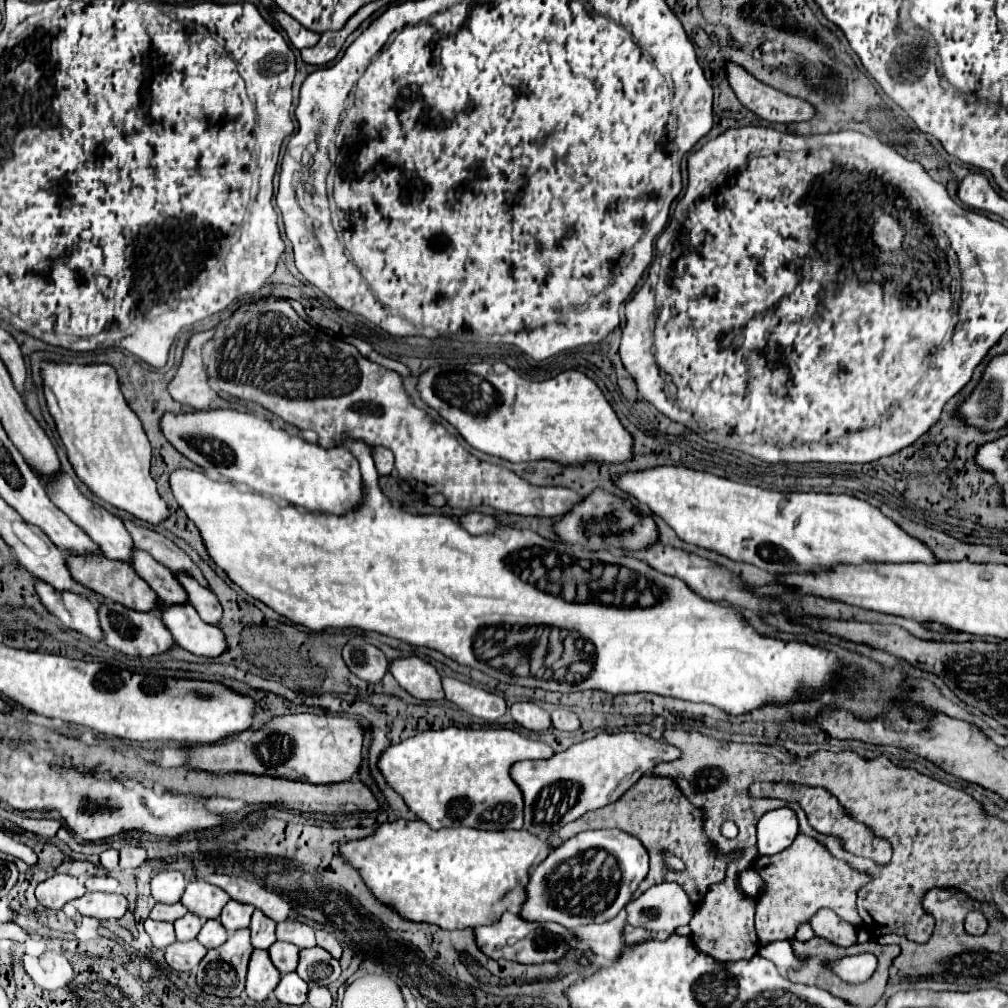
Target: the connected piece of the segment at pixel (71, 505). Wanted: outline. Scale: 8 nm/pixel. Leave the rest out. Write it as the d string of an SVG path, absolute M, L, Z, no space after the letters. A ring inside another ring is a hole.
M63 472L63 476L59 476L59 484L51 484L51 490L47 490L49 498L79 526L83 528L91 540L95 540L101 548L103 548L103 554L111 560L121 560L121 562L129 562L131 564L131 554L133 554L133 540L127 532L127 528L123 526L123 522L119 518L115 518L113 514L109 514L107 510L103 510L101 506L95 506L93 502L89 502L81 492L79 488L75 486L75 482Z

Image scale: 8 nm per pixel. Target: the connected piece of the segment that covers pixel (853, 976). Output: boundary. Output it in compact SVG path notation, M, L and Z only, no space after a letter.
M859 954L859 956L847 956L843 960L837 960L835 964L831 964L833 972L843 978L849 984L859 984L863 980L869 980L875 972L875 956L871 954Z

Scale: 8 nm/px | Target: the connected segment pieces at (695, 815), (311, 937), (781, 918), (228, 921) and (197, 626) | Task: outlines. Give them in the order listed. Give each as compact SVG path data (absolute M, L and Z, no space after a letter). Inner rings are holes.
M643 776L615 804L609 804L607 808L599 808L595 812L587 812L581 818L573 820L571 824L565 824L559 830L559 838L567 840L583 830L601 830L601 828L619 828L639 838L649 852L649 874L639 884L633 898L637 898L647 888L659 882L677 882L687 892L691 904L695 904L697 908L697 904L701 904L707 894L707 864L701 860L691 860L691 852L697 852L697 840L705 840L701 826L703 826L703 812L699 812L693 804L689 804L689 800L679 792L673 780L659 776ZM661 850L679 856L687 864L687 868L683 872L677 872L663 866Z
M283 920L277 924L277 940L291 942L299 948L315 946L315 930L299 920Z
M797 834L795 844L773 856L760 856L755 866L766 883L766 891L757 900L755 929L761 946L775 940L791 940L801 922L809 922L819 908L829 908L857 929L864 926L858 914L856 900L859 884L867 882L867 876L855 872L843 860L833 858L825 846L815 838Z
M229 900L219 916L219 922L227 928L229 934L241 930L241 928L249 928L249 920L255 908L251 908L249 904L239 904L237 900Z
M165 606L161 618L169 632L175 638L175 644L183 650L205 656L205 658L217 658L225 652L227 642L217 624L207 624L199 620L199 614L193 606Z

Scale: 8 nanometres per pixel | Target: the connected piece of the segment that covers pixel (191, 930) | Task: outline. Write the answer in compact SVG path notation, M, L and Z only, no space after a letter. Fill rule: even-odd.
M187 912L183 918L175 920L175 934L177 934L177 940L187 942L187 940L197 938L201 926L203 926L203 920L201 920L199 916Z

